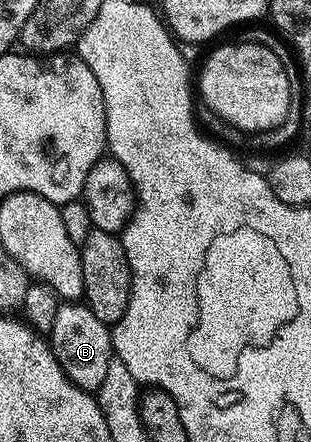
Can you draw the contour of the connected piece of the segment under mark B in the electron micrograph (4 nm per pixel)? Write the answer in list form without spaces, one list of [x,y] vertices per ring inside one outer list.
[[[64,302],[59,305],[50,331],[52,353],[58,358],[62,370],[82,390],[95,394],[106,379],[106,369],[114,358],[112,330],[103,324],[84,302]]]

